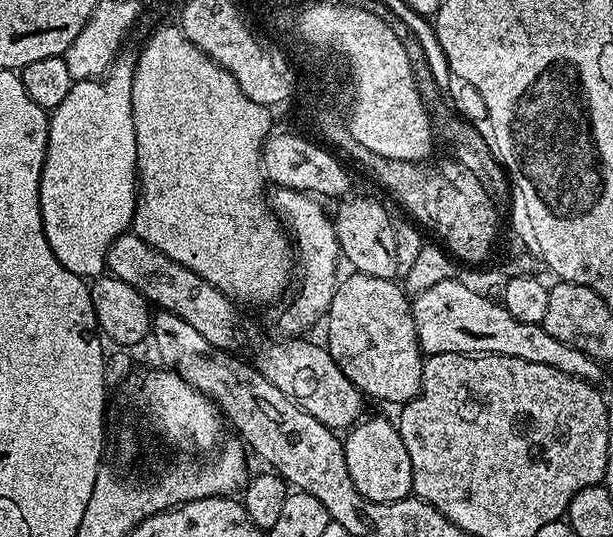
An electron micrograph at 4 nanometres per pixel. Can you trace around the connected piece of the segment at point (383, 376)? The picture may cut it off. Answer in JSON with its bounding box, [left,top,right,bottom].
[325,271,425,406]

